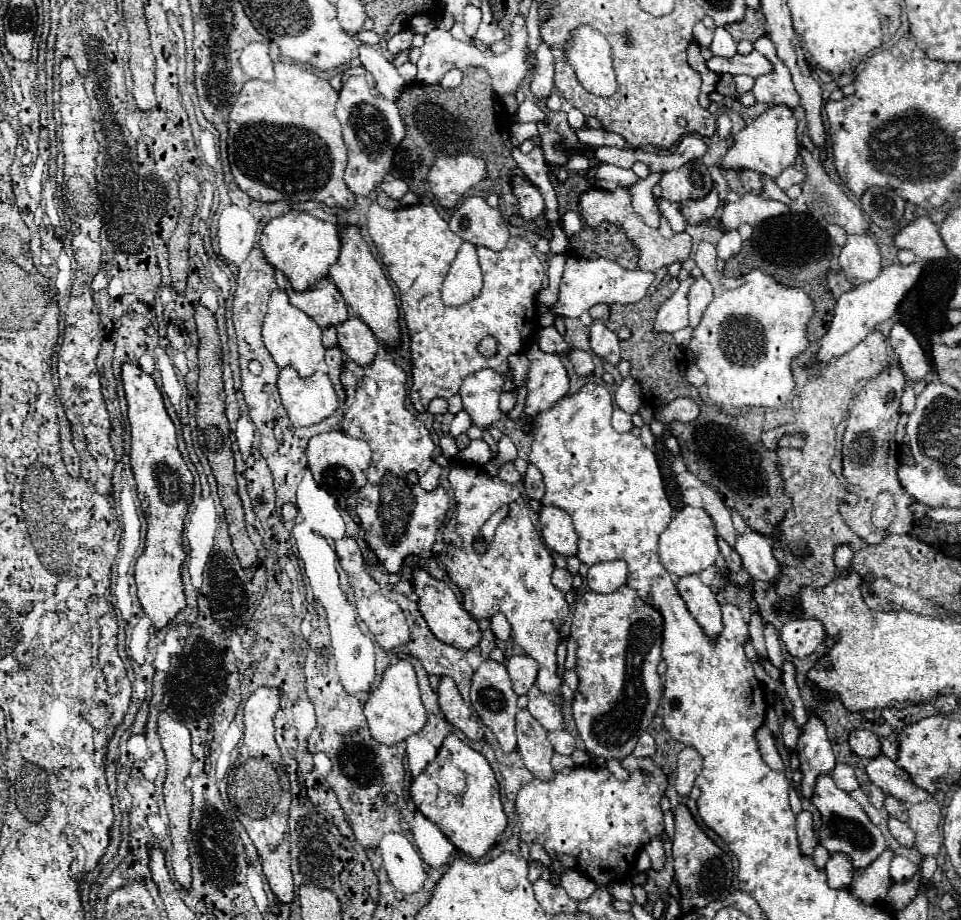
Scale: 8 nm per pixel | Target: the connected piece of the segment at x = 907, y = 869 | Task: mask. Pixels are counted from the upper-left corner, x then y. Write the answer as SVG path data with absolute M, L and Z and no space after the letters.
M897 855L897 857L891 861L891 879L893 879L893 883L905 883L905 881L909 881L917 871L919 871L919 865L907 861L907 857L903 857L903 855Z

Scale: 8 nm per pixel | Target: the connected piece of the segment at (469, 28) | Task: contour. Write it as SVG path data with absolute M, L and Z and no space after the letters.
M467 5L465 7L465 15L463 15L463 29L469 37L473 37L477 33L477 27L481 23L481 9L475 5Z

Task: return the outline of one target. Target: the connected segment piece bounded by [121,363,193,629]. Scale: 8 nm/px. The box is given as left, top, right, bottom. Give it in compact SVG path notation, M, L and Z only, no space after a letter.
M125 363L121 375L131 421L131 467L147 519L147 547L135 565L135 581L143 611L153 619L155 629L163 629L185 609L181 583L181 565L187 557L183 549L183 521L193 499L193 475L177 449L175 425L165 411L163 395L153 377L133 363Z

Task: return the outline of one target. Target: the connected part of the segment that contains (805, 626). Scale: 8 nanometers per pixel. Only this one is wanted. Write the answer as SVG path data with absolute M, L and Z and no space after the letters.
M791 619L781 629L781 639L787 645L787 651L793 657L807 657L811 655L821 643L825 641L825 627L819 619Z

